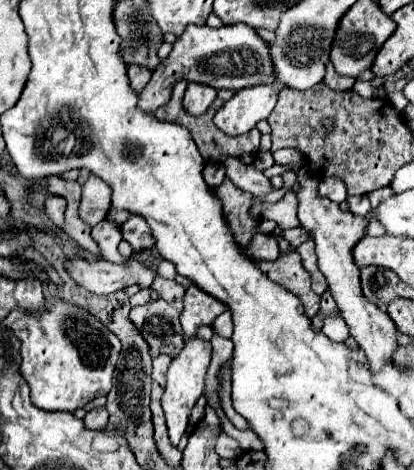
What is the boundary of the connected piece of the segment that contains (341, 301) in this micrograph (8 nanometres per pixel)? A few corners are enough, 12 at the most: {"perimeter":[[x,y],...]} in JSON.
{"perimeter":[[304,167],[298,219],[314,237],[328,291],[372,371],[398,331],[364,299],[352,247],[366,217],[318,197]]}

